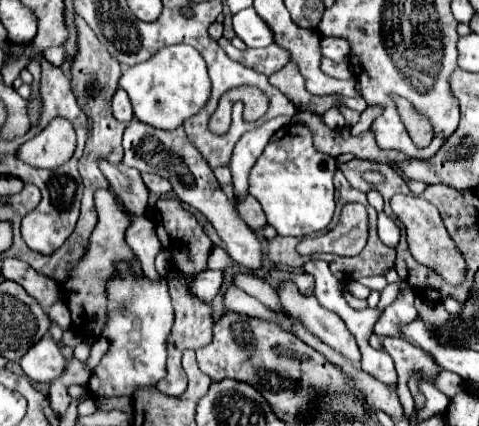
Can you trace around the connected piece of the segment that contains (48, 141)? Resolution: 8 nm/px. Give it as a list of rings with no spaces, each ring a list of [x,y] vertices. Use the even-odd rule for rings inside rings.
[[[54,118],[46,130],[36,138],[28,140],[18,150],[18,158],[38,168],[54,168],[70,158],[76,146],[76,134],[70,122],[64,118]]]

